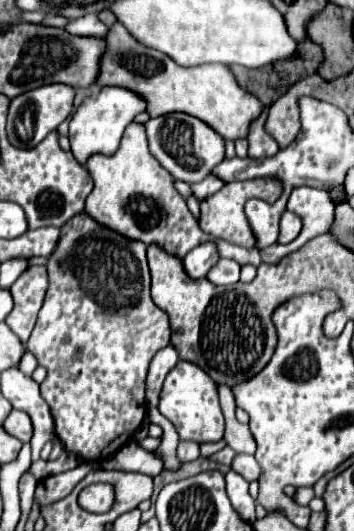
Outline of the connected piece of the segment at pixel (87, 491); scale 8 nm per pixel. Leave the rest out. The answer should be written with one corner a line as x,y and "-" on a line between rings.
97,483
97,485
89,485
81,491
79,505
91,513
105,513
111,509
113,499
115,499
113,487
107,483

